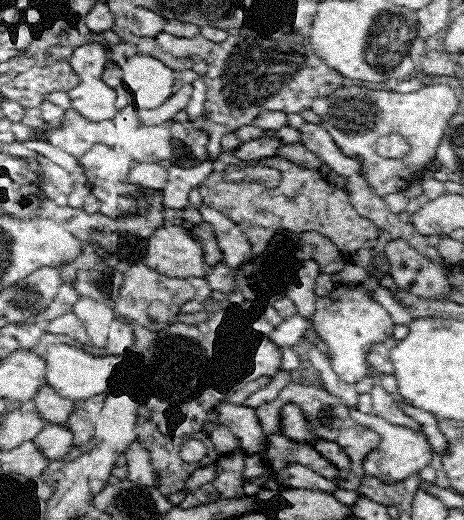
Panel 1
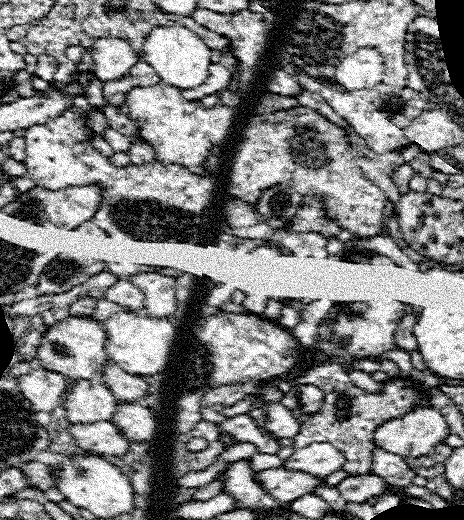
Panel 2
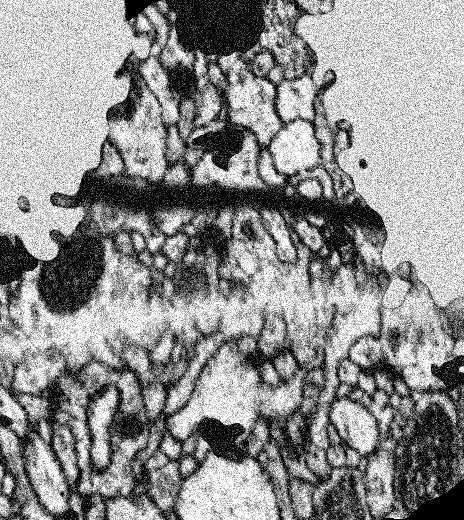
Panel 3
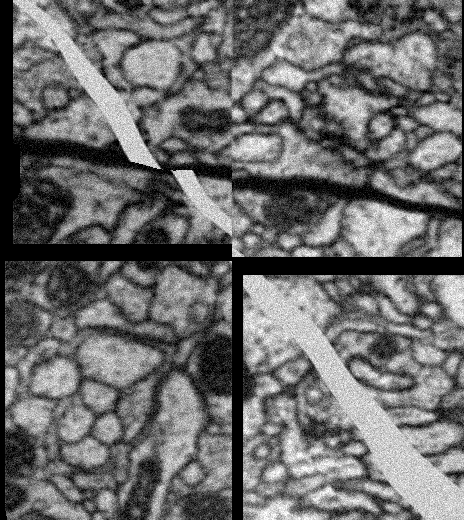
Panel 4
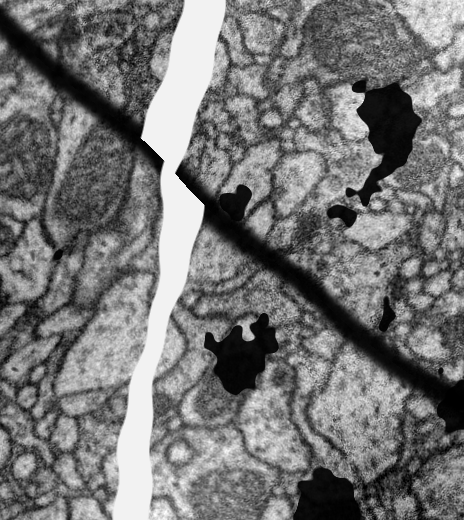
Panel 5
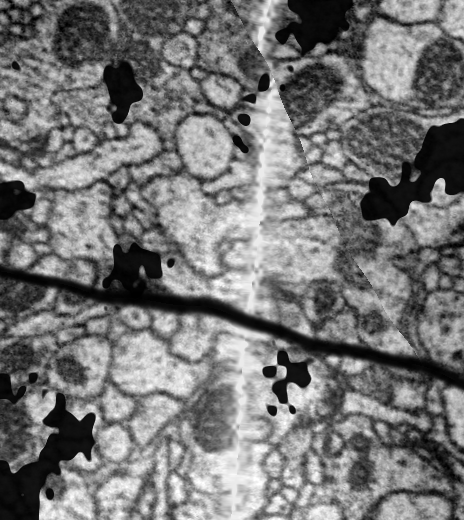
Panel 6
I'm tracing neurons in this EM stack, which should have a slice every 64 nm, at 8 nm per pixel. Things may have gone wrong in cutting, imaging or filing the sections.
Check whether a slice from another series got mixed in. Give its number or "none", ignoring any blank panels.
5

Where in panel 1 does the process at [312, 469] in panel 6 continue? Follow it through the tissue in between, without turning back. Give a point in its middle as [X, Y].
[241, 420]

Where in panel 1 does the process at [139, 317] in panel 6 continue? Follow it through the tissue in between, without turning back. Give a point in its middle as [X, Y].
[71, 326]

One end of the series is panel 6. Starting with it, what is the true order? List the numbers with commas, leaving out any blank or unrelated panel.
6, 2, 1, 3, 4

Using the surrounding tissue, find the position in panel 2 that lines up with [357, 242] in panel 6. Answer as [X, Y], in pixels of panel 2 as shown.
[321, 163]

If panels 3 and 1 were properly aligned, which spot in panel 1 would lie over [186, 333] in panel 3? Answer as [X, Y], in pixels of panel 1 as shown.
[289, 330]

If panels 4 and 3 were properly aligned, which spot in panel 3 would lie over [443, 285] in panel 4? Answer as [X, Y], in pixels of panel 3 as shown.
[210, 461]

